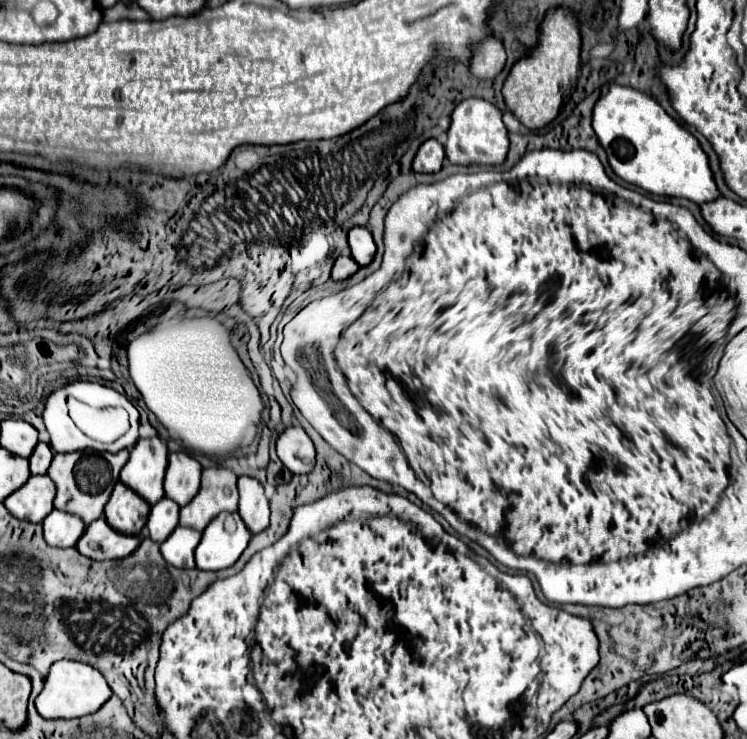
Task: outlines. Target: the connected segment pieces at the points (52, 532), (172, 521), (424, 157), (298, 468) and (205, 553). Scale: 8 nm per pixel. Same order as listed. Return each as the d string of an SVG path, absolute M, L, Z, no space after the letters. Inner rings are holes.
M52 510L44 518L42 526L44 526L44 540L50 546L60 546L60 548L74 546L86 528L78 516L60 510Z
M162 498L158 504L152 506L150 518L148 518L148 536L154 542L164 542L170 532L178 526L178 506L170 498Z
M430 138L426 140L414 158L414 172L438 172L444 162L444 146Z
M300 426L286 428L278 440L278 458L292 474L308 474L314 468L314 444Z
M238 512L218 514L202 532L202 540L196 548L196 566L200 570L222 570L232 566L248 546L250 538L252 534L244 526ZM226 518L236 522L234 532L226 530Z

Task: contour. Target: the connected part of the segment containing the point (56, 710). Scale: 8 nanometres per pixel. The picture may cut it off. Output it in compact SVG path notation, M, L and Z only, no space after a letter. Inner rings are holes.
M60 660L52 664L44 682L44 690L36 698L36 708L44 718L52 718L52 720L80 718L80 716L96 712L110 696L112 696L112 690L98 670L78 660Z

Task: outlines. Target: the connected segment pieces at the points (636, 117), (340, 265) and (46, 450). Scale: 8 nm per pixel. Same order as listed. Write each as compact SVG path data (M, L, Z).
M610 84L594 106L592 128L608 154L612 170L624 182L652 194L686 198L696 204L710 202L720 196L708 168L708 156L698 140L668 116L648 94L620 84Z
M344 252L344 254L340 254L340 256L336 258L336 262L334 262L334 266L332 266L332 280L350 278L350 276L358 270L358 264L352 260L352 256L350 256L350 260L348 260L346 256L348 256L348 254Z
M38 442L32 456L28 458L30 460L30 472L32 474L46 474L48 466L50 466L50 460L52 460L52 450L46 442Z

